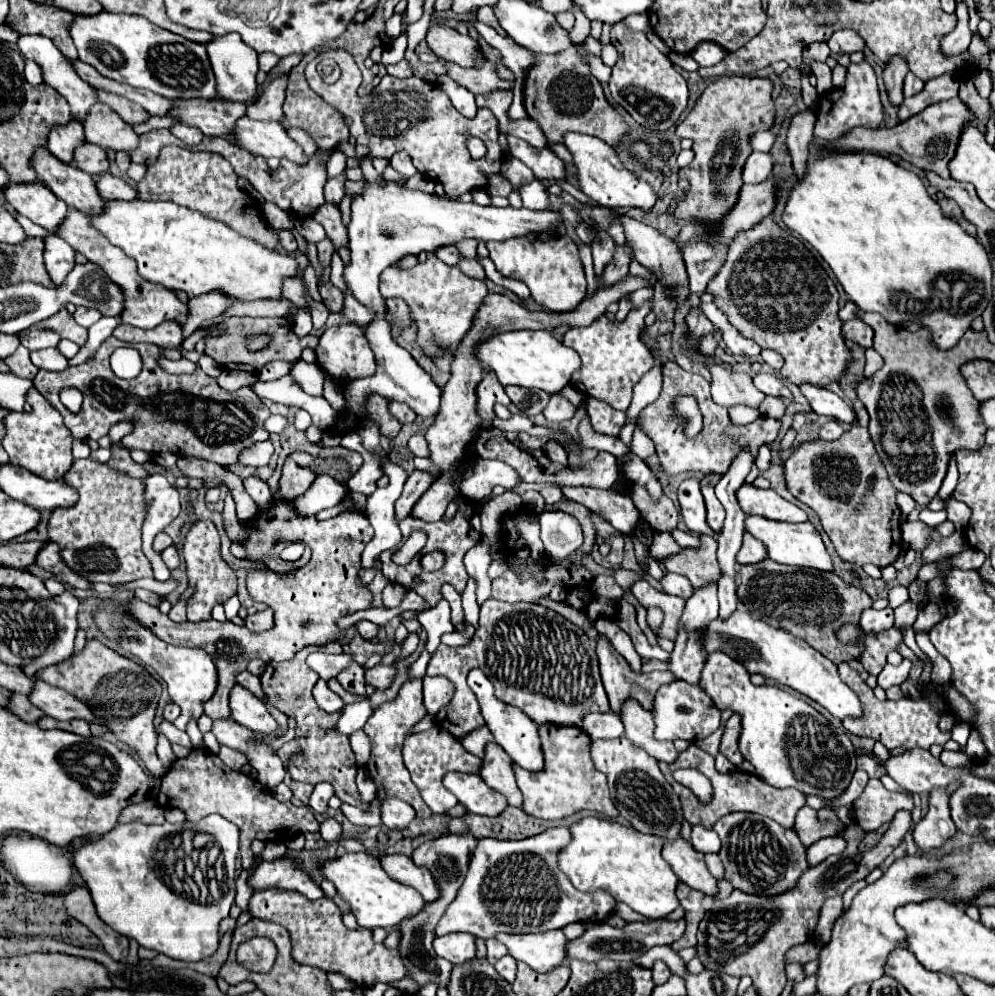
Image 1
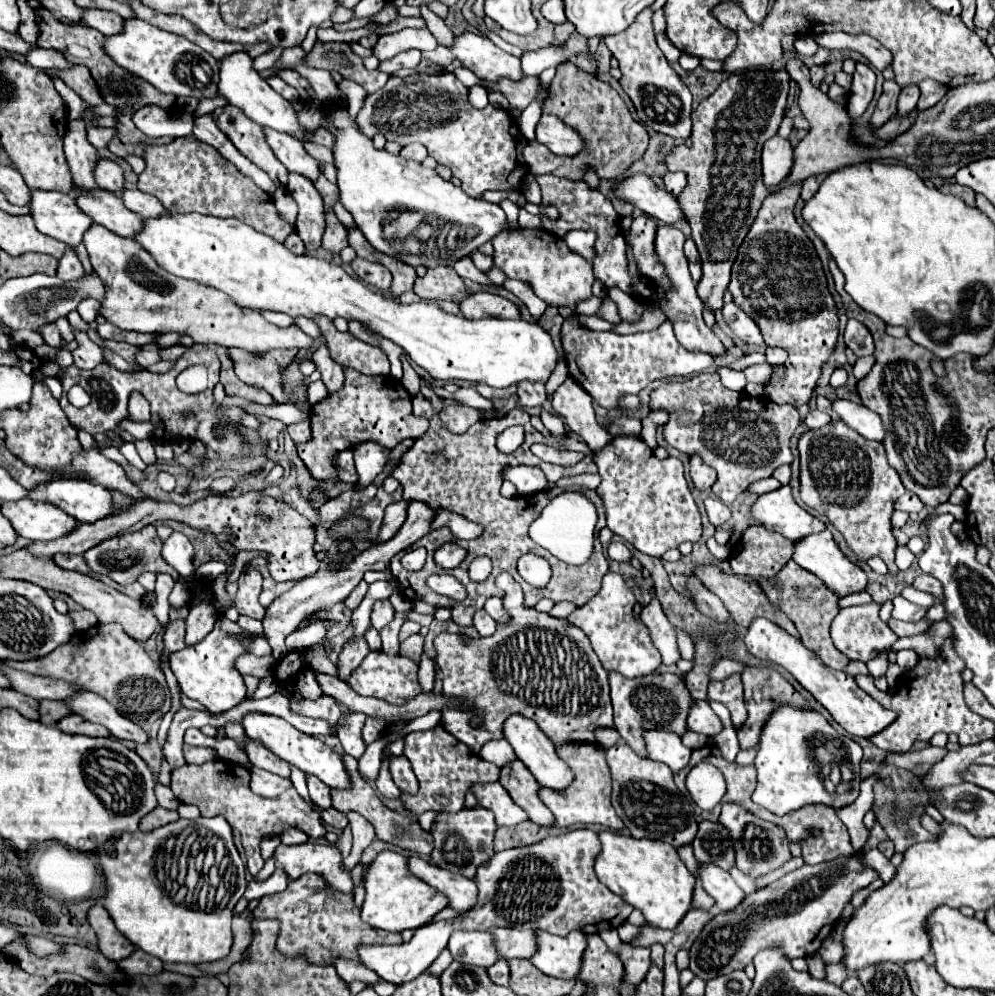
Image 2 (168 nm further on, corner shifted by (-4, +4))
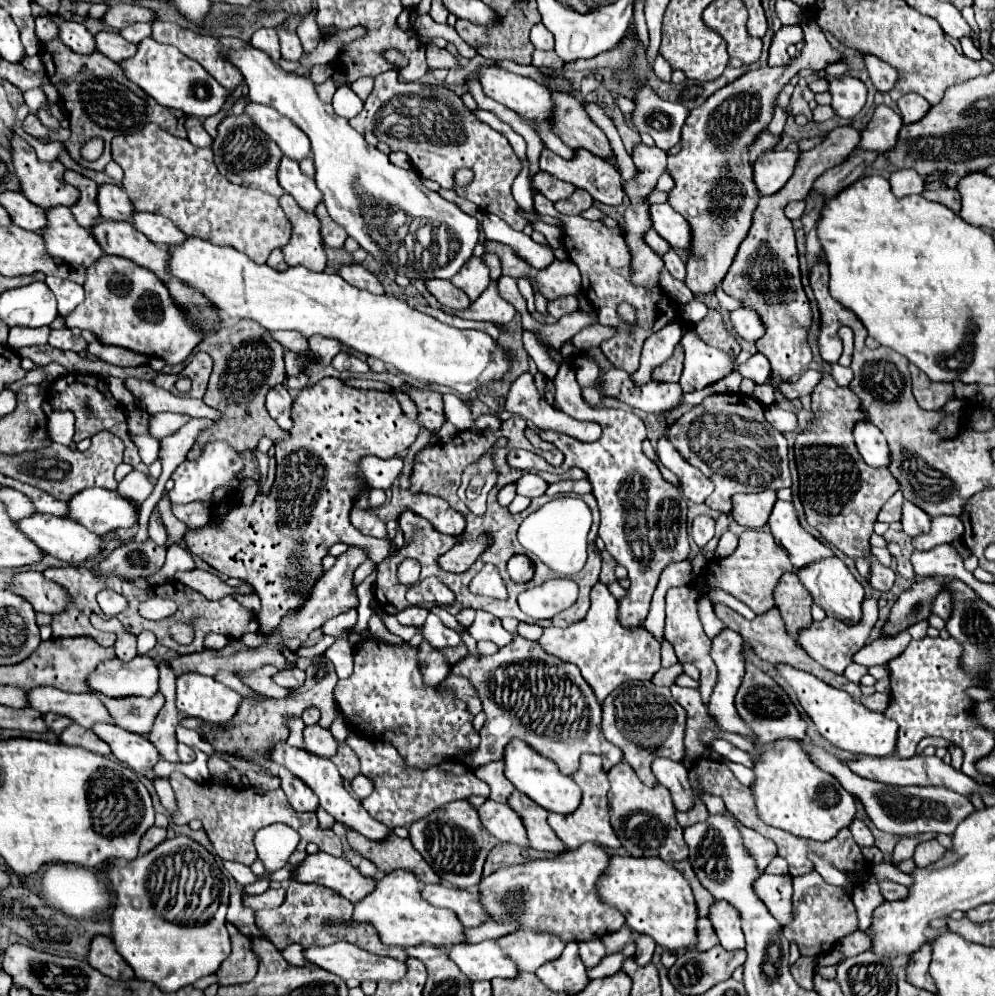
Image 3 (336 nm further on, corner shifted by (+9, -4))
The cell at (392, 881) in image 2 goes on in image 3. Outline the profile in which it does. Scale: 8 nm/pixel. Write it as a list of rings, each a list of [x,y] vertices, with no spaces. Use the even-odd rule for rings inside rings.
[[[394,870],[394,874],[386,874],[376,882],[376,890],[370,892],[362,902],[354,906],[354,922],[372,924],[384,944],[396,946],[456,946],[466,942],[464,926],[452,910],[436,908],[422,898],[422,884],[418,878],[404,870]]]

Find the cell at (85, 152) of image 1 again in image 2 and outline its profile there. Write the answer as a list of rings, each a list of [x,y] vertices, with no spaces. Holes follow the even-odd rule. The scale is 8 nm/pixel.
[[[99,158],[95,162],[95,180],[97,186],[103,190],[111,190],[111,192],[119,192],[123,188],[123,170],[119,168],[117,162],[107,160],[107,158]]]

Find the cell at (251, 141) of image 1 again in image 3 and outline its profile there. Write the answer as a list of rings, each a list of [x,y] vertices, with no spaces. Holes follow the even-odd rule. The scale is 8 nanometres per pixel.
[[[284,156],[280,172],[278,172],[280,186],[296,200],[296,204],[306,210],[314,212],[316,206],[322,202],[322,192],[318,190],[314,178],[306,178],[298,166],[298,162]]]

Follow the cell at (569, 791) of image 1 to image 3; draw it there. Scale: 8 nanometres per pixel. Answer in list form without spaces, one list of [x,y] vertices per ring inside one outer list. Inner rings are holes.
[[[582,754],[580,758],[580,770],[578,774],[572,774],[574,782],[582,788],[582,804],[578,806],[578,810],[574,814],[568,814],[566,818],[562,818],[560,814],[548,814],[548,822],[552,826],[552,830],[556,832],[556,836],[570,846],[570,850],[586,844],[586,842],[594,842],[598,846],[606,846],[606,848],[620,848],[620,840],[614,834],[614,828],[610,826],[610,814],[608,814],[608,800],[606,794],[610,790],[608,784],[608,776],[602,770],[602,760],[596,754]]]

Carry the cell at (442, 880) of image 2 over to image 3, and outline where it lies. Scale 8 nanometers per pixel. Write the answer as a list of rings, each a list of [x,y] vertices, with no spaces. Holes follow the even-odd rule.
[[[428,884],[424,886],[422,896],[434,906],[454,910],[462,920],[464,928],[476,928],[490,918],[476,890],[460,890],[444,884]]]

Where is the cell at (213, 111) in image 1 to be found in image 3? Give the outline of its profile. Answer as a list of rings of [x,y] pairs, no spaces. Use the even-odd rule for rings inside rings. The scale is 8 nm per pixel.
[[[246,114],[226,116],[218,124],[218,136],[212,144],[212,152],[214,152],[216,168],[230,182],[248,186],[248,188],[258,188],[276,198],[280,198],[284,194],[282,186],[278,184],[278,166],[280,166],[284,154],[282,154],[282,150],[278,150],[276,142],[272,142]]]

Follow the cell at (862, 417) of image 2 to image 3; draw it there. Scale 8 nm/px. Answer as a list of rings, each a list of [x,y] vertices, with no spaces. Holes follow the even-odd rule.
[[[858,422],[858,426],[854,426],[854,440],[856,448],[860,450],[868,466],[874,468],[890,466],[890,448],[886,444],[886,438],[872,422]]]

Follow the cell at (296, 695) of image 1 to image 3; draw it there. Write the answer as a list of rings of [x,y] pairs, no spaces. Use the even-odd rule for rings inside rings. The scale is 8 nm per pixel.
[[[348,830],[348,844],[360,852],[364,858],[372,860],[376,868],[384,874],[390,874],[394,870],[406,870],[414,872],[422,884],[440,884],[442,878],[426,864],[426,860],[414,850],[412,842],[408,838],[398,838],[396,834],[390,834],[390,842],[370,842],[368,838],[362,838]]]

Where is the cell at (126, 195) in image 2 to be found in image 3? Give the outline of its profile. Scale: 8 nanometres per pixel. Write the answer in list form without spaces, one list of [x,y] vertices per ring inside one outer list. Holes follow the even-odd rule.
[[[136,212],[134,214],[134,226],[146,234],[148,240],[154,244],[166,244],[166,246],[178,246],[186,240],[186,234],[168,218],[154,216],[150,212]]]

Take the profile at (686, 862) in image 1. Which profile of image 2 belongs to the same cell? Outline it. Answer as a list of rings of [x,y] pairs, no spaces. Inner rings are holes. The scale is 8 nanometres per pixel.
[[[699,864],[697,874],[695,874],[705,892],[715,898],[717,902],[717,910],[733,910],[743,898],[745,892],[733,882],[733,878],[727,874],[727,870],[715,866],[715,864]]]

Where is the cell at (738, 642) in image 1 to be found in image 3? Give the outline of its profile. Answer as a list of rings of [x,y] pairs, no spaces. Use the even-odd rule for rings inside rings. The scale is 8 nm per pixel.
[[[778,664],[778,674],[796,690],[800,698],[800,706],[806,710],[806,714],[816,724],[818,732],[830,740],[840,750],[852,752],[852,754],[866,754],[866,756],[892,756],[896,752],[896,740],[898,740],[898,724],[884,714],[866,710],[860,702],[856,702],[850,694],[828,686],[826,682],[818,680],[816,676],[794,670],[792,666]]]

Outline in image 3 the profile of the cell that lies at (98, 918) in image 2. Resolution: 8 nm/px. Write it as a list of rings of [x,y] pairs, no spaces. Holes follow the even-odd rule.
[[[96,936],[90,946],[88,964],[102,972],[104,976],[110,976],[112,980],[132,980],[134,970],[124,962],[124,958],[116,952],[114,942],[108,936]]]

